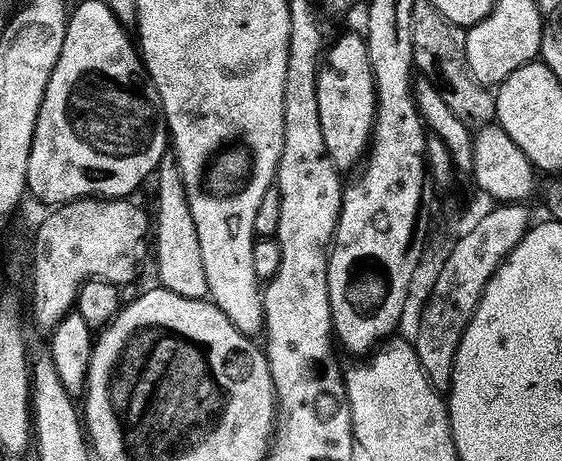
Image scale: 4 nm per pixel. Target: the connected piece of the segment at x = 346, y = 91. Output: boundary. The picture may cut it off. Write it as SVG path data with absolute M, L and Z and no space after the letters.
M348 32L323 53L318 78L318 118L322 122L322 138L326 142L328 156L337 170L355 169L361 163L366 145L372 139L372 123L376 121L376 83L372 77L372 67L368 57L368 41L363 35Z

